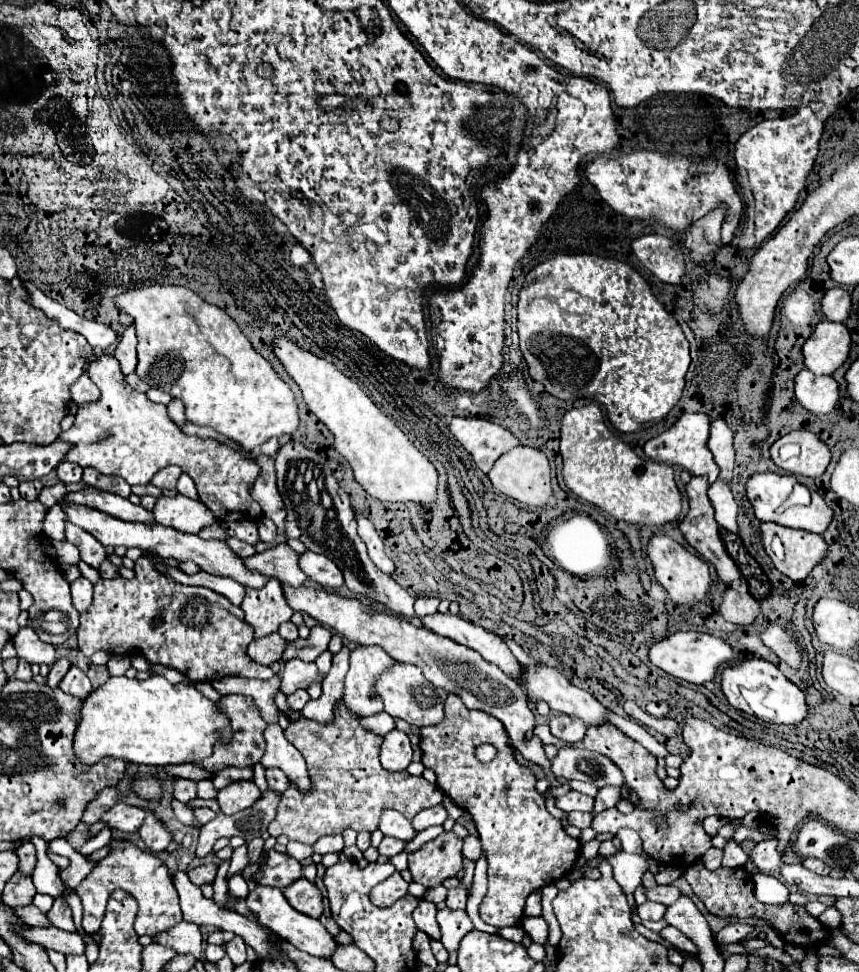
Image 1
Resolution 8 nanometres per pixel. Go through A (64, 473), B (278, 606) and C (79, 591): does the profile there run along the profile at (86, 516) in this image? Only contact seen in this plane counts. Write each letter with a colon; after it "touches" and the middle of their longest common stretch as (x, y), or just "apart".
A: apart
B: touches (257, 588)
C: apart

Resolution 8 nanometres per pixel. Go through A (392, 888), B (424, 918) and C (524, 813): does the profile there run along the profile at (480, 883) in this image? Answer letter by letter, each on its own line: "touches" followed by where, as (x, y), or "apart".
A: apart
B: apart
C: touches (485, 893)

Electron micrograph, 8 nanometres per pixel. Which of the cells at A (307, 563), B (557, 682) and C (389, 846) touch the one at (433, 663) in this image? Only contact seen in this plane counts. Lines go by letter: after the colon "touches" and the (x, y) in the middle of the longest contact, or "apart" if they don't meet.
A: touches (324, 588)
B: touches (525, 693)
C: apart

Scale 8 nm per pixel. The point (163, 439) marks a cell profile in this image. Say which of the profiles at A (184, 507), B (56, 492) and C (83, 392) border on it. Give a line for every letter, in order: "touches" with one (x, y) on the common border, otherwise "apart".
A: touches (209, 510)
B: apart
C: touches (97, 388)

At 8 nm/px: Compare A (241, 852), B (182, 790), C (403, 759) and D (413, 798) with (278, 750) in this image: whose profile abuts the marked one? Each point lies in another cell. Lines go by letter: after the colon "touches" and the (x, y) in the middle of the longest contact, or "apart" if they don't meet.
A: apart
B: apart
C: apart
D: touches (305, 764)

